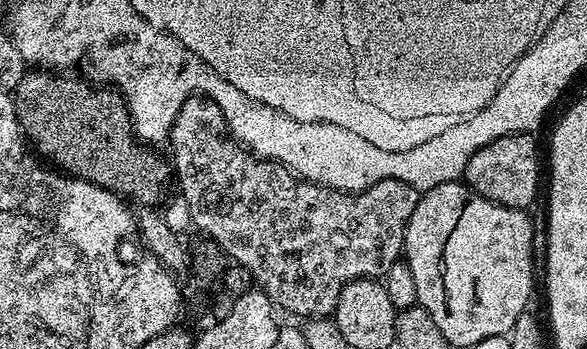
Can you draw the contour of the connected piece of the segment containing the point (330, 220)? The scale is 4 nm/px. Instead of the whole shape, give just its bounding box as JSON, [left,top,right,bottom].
[166,95,422,318]

